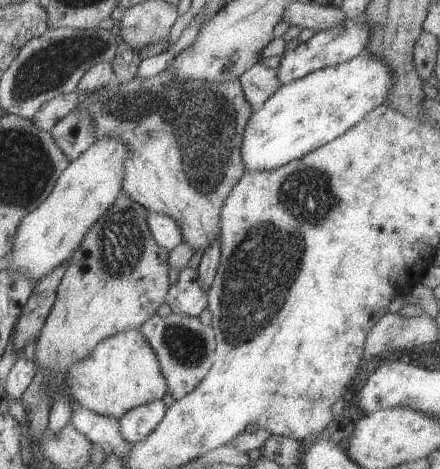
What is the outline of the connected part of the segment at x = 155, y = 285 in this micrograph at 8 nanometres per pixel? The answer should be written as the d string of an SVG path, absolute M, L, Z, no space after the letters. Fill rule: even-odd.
M122 193L108 211L90 227L73 257L68 261L69 266L59 283L54 305L44 327L35 339L35 352L32 357L37 367L43 369L48 389L58 372L65 375L64 387L66 387L66 373L75 363L83 360L102 340L119 332L138 330L165 302L171 285L168 281L169 251L154 241L147 222L148 214L149 212L138 202Z

